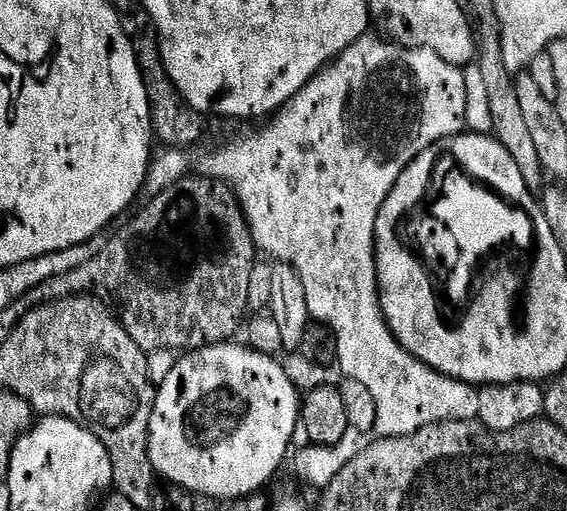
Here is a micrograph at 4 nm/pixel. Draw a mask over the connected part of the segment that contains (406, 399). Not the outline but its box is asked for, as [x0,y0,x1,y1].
[204,36,479,439]

